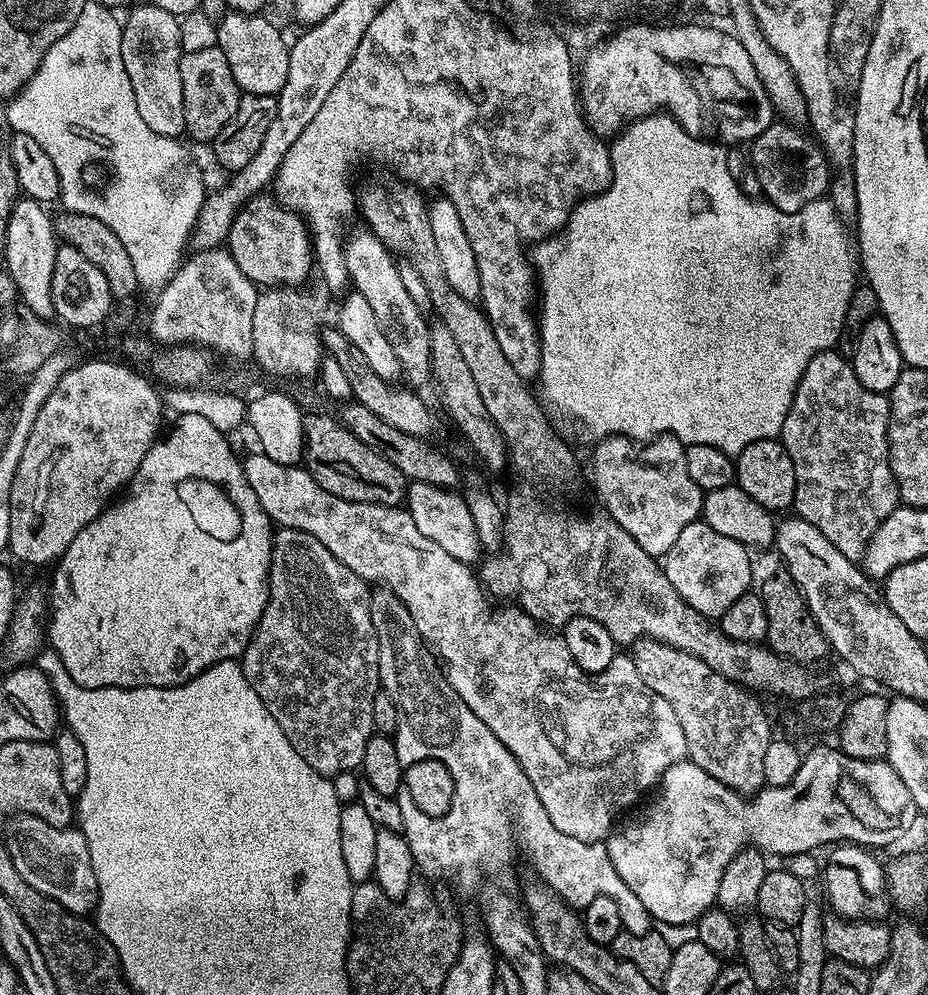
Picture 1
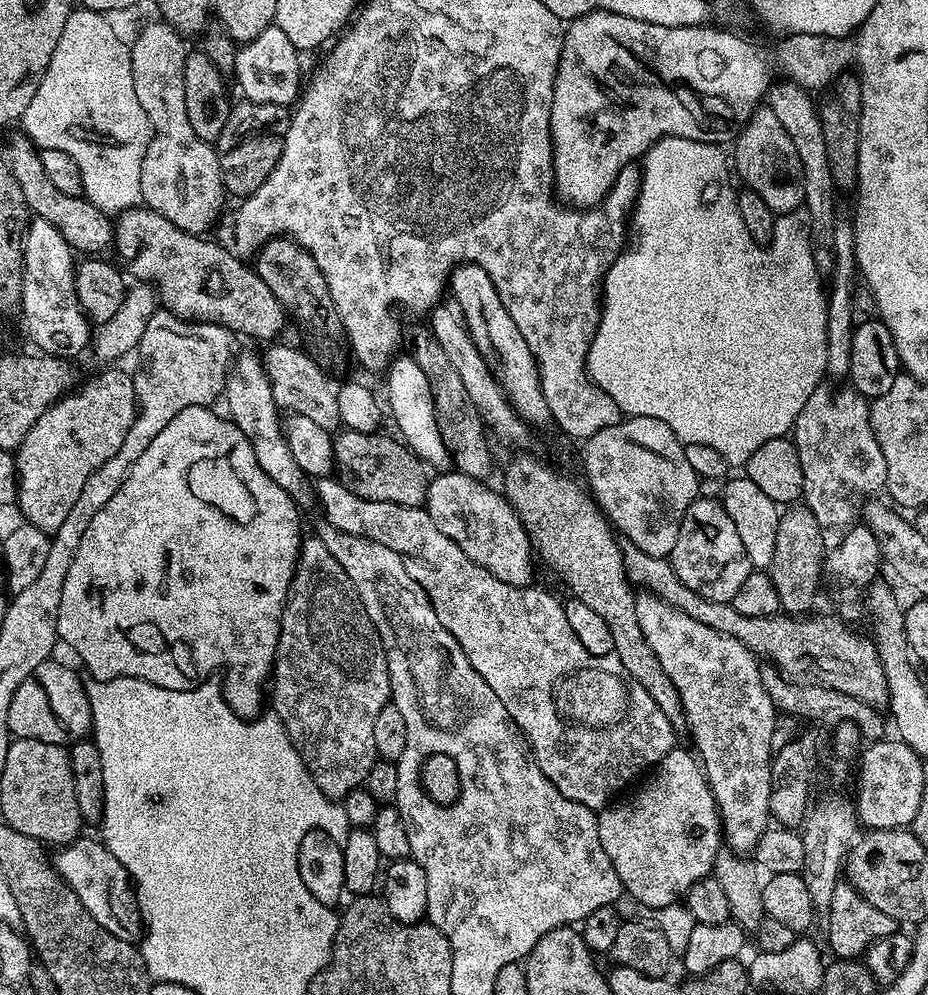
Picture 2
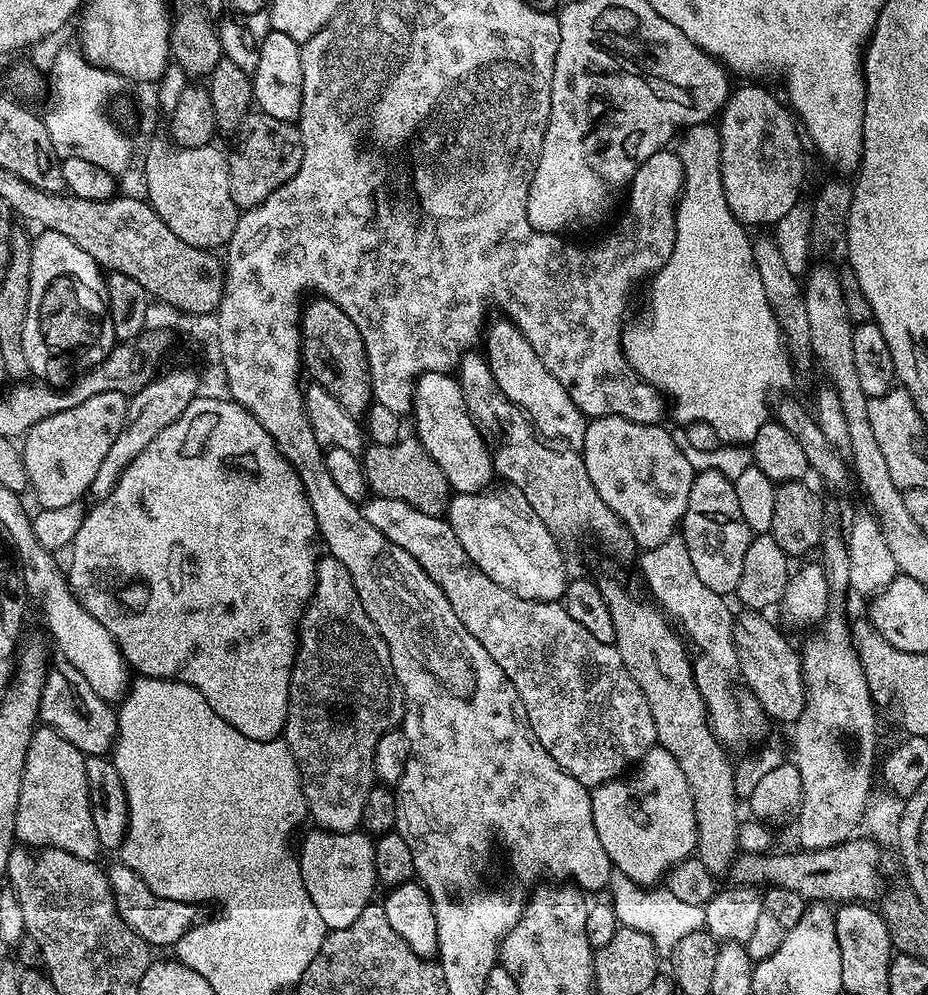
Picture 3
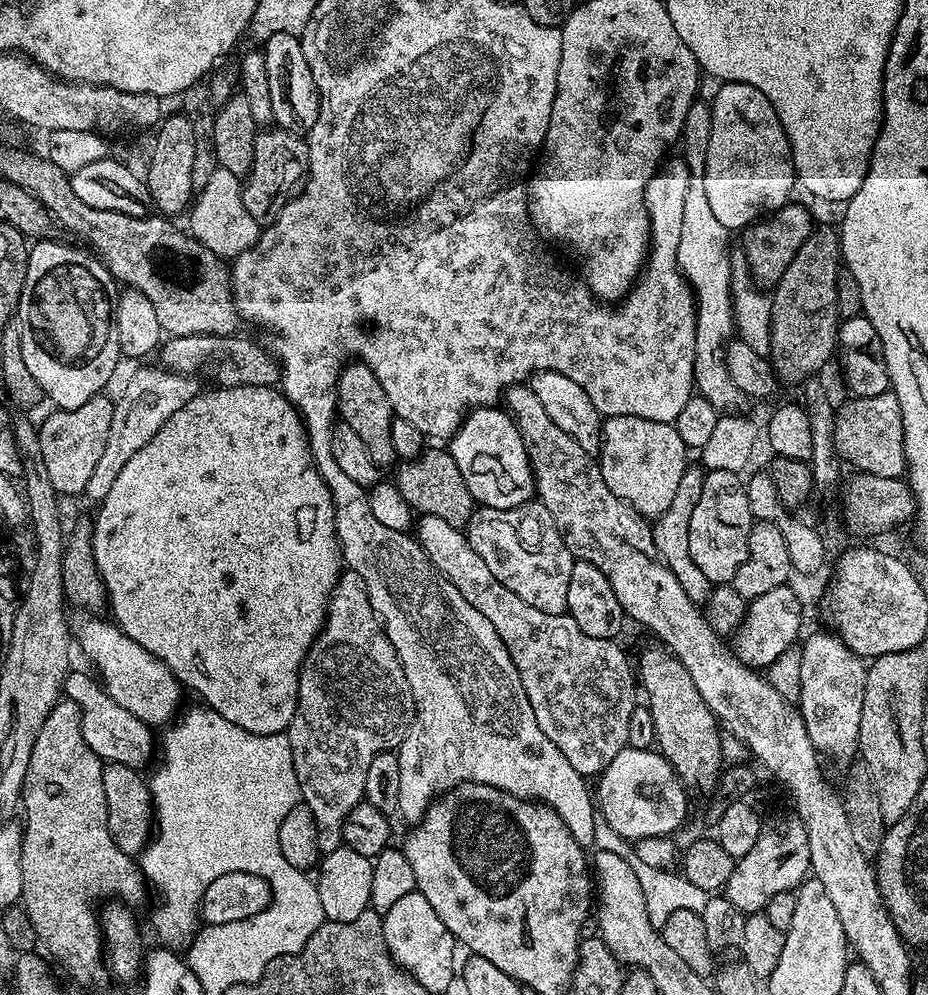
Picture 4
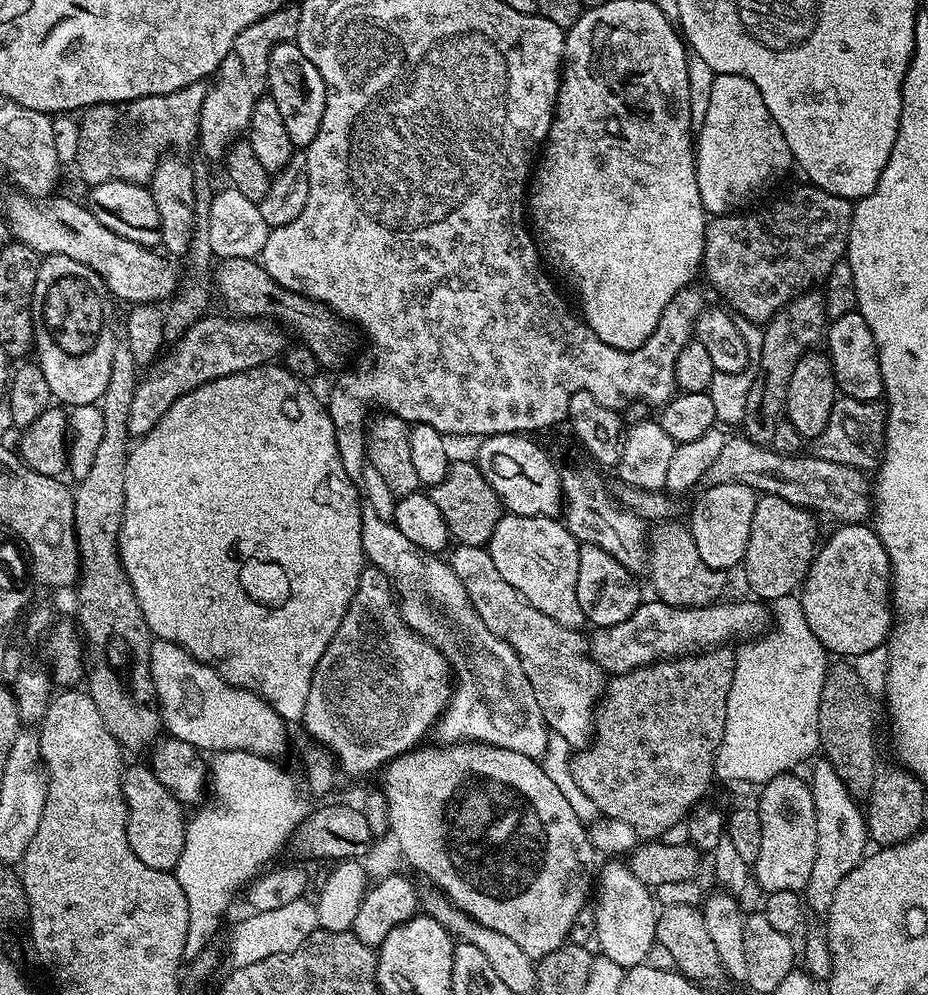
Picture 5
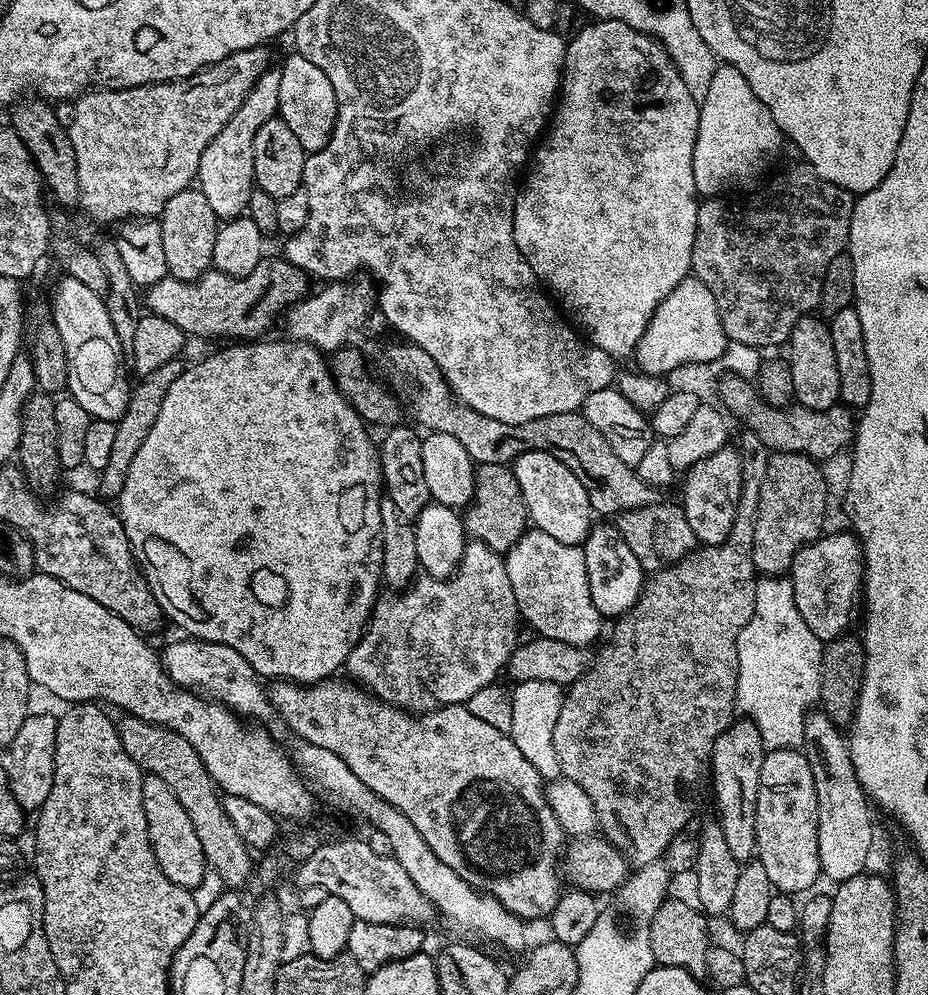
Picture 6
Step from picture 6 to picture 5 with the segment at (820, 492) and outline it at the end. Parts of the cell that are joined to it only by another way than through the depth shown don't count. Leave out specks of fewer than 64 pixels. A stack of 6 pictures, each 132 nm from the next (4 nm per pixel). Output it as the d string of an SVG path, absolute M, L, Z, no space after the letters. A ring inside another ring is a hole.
M761 495L757 499L742 561L744 580L752 591L749 593L755 594L761 601L771 602L793 595L803 585L818 551L815 519L817 517L809 509L794 506L781 496Z

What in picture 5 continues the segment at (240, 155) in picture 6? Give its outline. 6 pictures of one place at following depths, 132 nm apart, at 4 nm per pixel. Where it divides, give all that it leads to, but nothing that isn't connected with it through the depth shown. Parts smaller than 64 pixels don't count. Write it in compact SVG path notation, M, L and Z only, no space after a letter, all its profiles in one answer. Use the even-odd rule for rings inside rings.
M299 7L279 8L266 14L266 18L246 26L246 30L234 38L234 46L230 46L226 58L214 73L216 85L208 88L202 102L198 148L205 152L201 153L209 161L219 161L247 133L250 114L254 114L254 106L268 90L268 56L274 46L295 41L299 21Z

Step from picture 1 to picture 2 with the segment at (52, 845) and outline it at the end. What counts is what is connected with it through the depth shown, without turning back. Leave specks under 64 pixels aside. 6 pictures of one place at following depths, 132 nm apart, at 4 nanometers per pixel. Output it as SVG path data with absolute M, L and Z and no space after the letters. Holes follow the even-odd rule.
M77 838L57 851L60 853L54 856L56 873L67 882L70 890L74 890L74 894L78 894L78 902L86 906L90 918L94 918L98 926L110 930L110 934L120 940L135 941L138 908L134 903L134 885L128 871L99 839L84 839Z

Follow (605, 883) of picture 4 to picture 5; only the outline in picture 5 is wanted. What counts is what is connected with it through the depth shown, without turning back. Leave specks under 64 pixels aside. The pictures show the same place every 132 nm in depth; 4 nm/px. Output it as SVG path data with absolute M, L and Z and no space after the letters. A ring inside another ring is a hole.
M608 860L596 874L594 892L595 943L599 944L601 955L618 963L625 970L645 963L650 948L655 947L658 906L644 883L639 882L631 868L620 860Z

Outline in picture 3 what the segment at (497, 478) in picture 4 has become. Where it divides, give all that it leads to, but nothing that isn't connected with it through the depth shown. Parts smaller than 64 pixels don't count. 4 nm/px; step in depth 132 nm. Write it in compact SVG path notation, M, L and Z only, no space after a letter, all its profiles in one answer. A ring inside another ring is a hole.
M446 372L422 373L412 389L410 419L416 423L415 439L419 440L426 454L442 466L442 474L446 474L448 487L453 493L478 492L493 483L493 449L468 412L455 375Z

